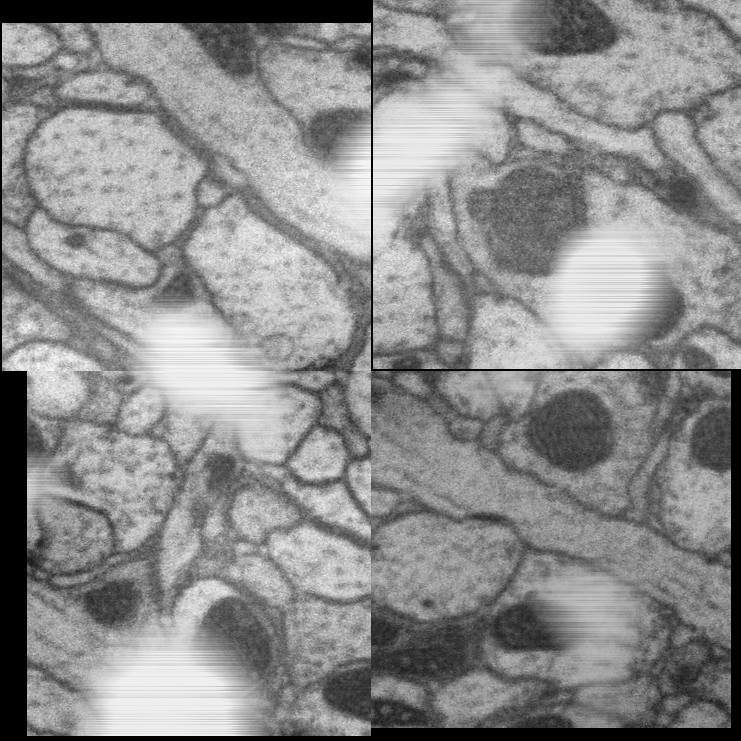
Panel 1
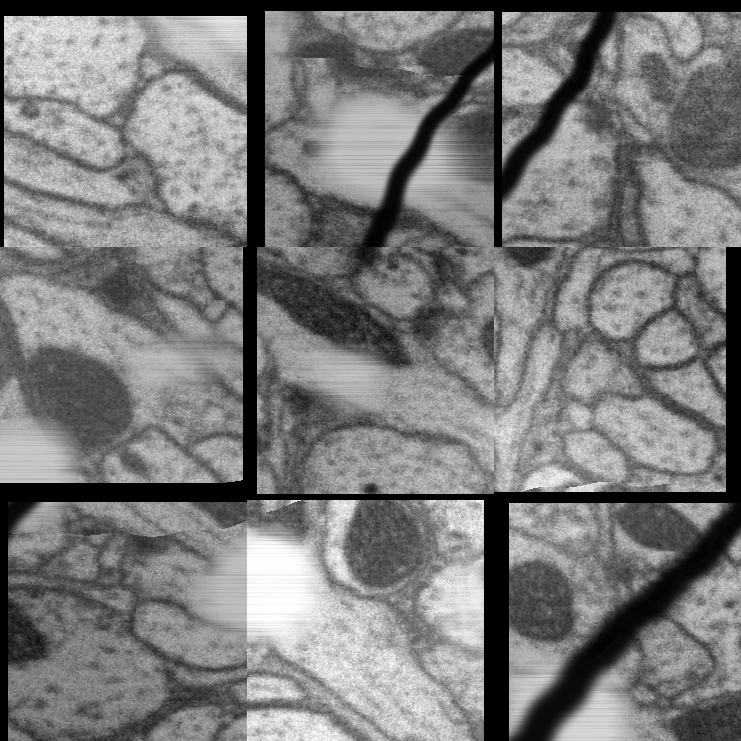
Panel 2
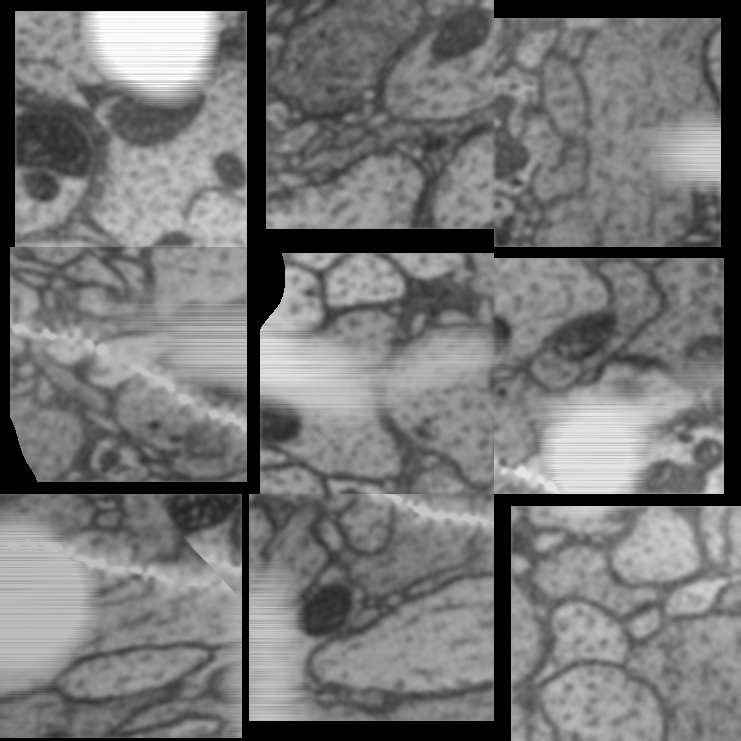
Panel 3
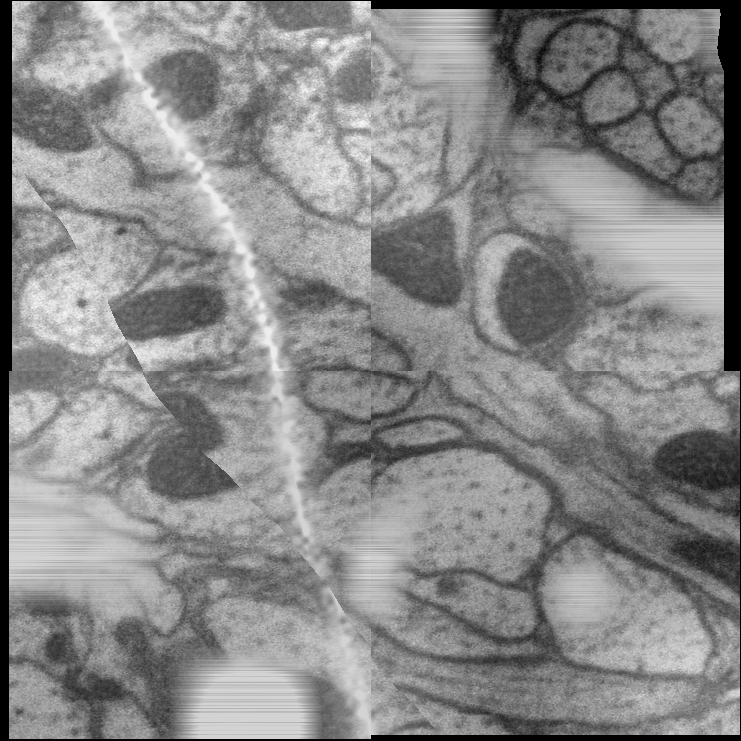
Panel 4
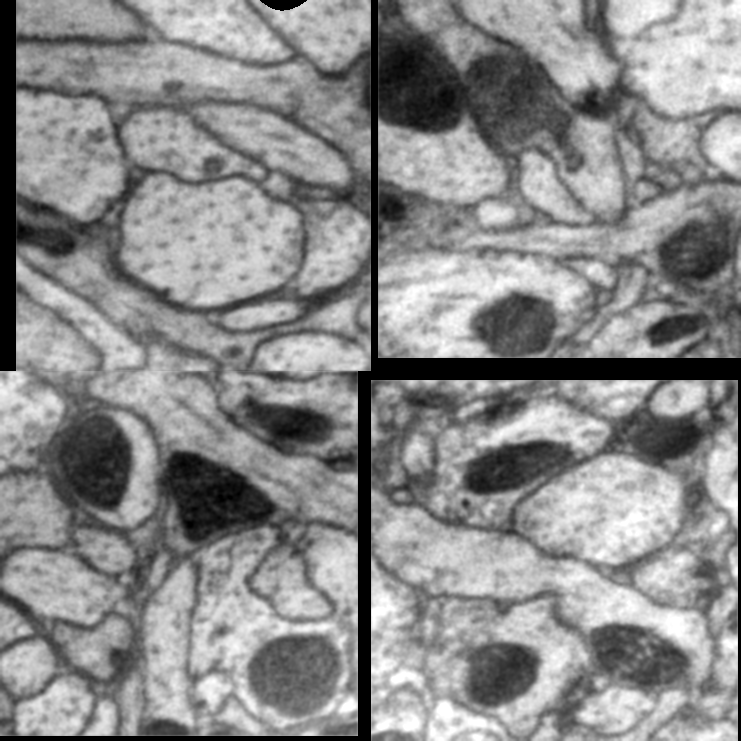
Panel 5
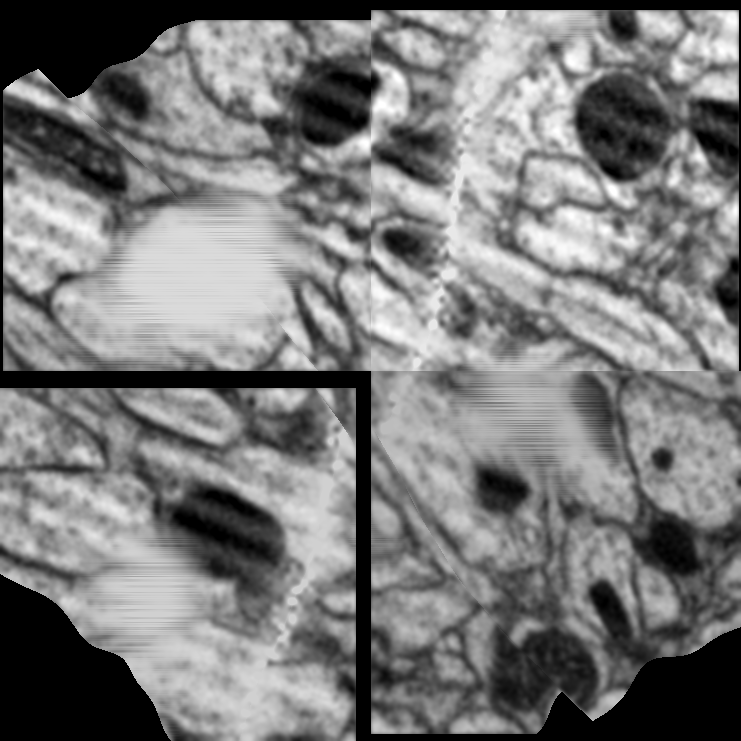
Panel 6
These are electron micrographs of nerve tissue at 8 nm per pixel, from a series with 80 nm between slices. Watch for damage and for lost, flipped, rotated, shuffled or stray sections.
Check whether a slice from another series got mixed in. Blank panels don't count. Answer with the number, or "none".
3

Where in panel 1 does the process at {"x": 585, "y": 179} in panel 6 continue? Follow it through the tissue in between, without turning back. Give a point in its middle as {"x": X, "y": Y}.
{"x": 74, "y": 540}

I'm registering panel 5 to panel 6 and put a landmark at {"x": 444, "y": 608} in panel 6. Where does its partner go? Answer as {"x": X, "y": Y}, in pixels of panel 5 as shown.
{"x": 611, "y": 201}

